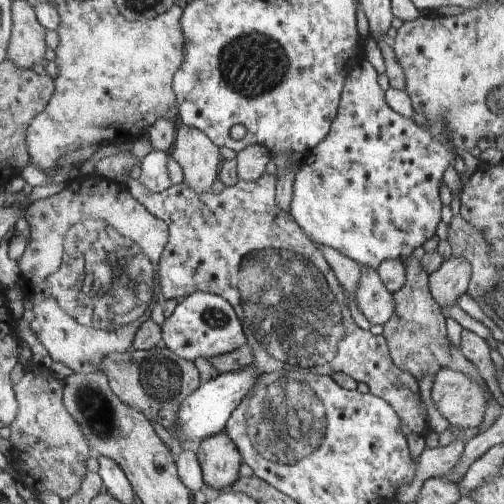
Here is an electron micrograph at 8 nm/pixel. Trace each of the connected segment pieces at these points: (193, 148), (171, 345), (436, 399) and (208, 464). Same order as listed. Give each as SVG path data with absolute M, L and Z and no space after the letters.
M183 123L177 125L172 156L184 170L183 181L197 192L213 188L220 166L220 151L205 131Z
M197 291L179 301L174 312L165 318L161 326L161 338L168 350L194 362L196 358L212 358L238 350L250 338L246 338L246 322L238 318L233 305L222 295L210 291Z
M448 367L435 374L431 400L450 425L460 430L473 429L485 420L489 394L469 375Z
M225 431L201 440L197 459L207 488L215 494L238 480L240 450Z

